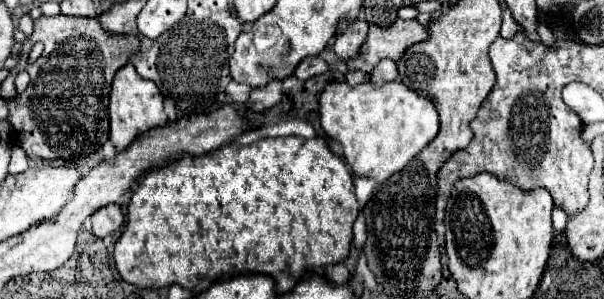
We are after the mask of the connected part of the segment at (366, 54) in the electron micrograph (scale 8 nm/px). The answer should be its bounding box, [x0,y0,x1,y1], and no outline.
[348,20,428,72]

